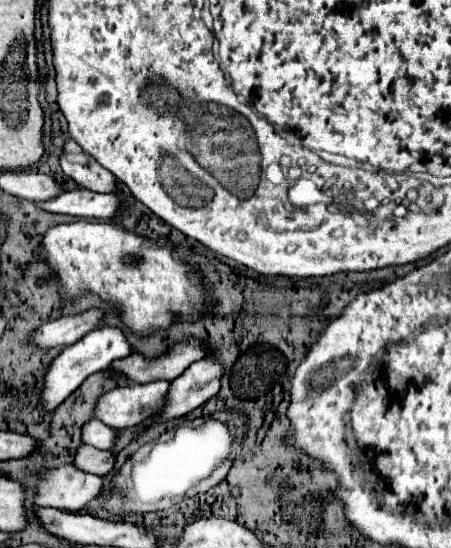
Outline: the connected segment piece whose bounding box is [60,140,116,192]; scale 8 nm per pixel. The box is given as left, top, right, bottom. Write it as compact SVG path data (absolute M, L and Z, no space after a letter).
M68 140L64 154L60 156L60 166L66 176L74 178L80 186L92 192L116 192L114 174L106 172L90 154L86 154L74 140Z

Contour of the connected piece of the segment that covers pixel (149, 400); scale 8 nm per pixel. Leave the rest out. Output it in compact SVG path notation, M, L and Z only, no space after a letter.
M168 380L110 390L98 400L96 418L116 430L138 426L166 402L166 390L170 390Z

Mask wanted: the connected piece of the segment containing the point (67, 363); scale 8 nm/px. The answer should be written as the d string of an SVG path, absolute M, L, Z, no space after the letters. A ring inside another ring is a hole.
M104 326L98 330L92 330L76 344L66 346L60 352L60 356L50 364L48 374L46 374L46 382L44 382L44 392L42 392L42 406L46 410L58 408L66 400L66 396L70 396L90 374L100 372L100 370L108 370L114 360L126 358L130 354L132 354L132 344L128 342L128 338L122 334L122 330L118 326Z

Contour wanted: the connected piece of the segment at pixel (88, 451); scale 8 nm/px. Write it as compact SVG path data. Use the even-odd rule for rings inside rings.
M86 444L86 446L78 448L74 464L88 470L88 472L106 476L108 472L112 472L114 460L116 460L116 454L110 454L110 450L98 450L98 448Z

